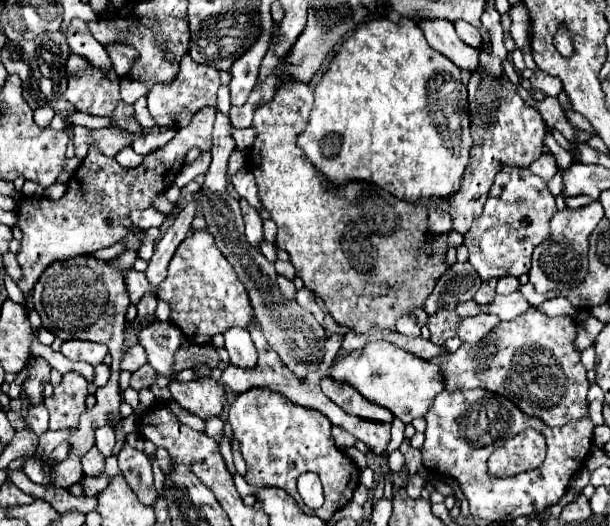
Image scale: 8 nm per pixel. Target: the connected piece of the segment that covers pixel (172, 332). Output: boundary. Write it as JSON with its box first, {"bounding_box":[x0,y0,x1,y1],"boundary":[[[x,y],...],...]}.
{"bounding_box":[136,321,182,379],"boundary":[[[154,321],[144,327],[138,327],[136,335],[138,335],[138,343],[144,347],[148,355],[148,363],[160,375],[176,379],[176,375],[172,373],[172,361],[176,349],[182,345],[182,331],[168,321],[166,323]]]}

